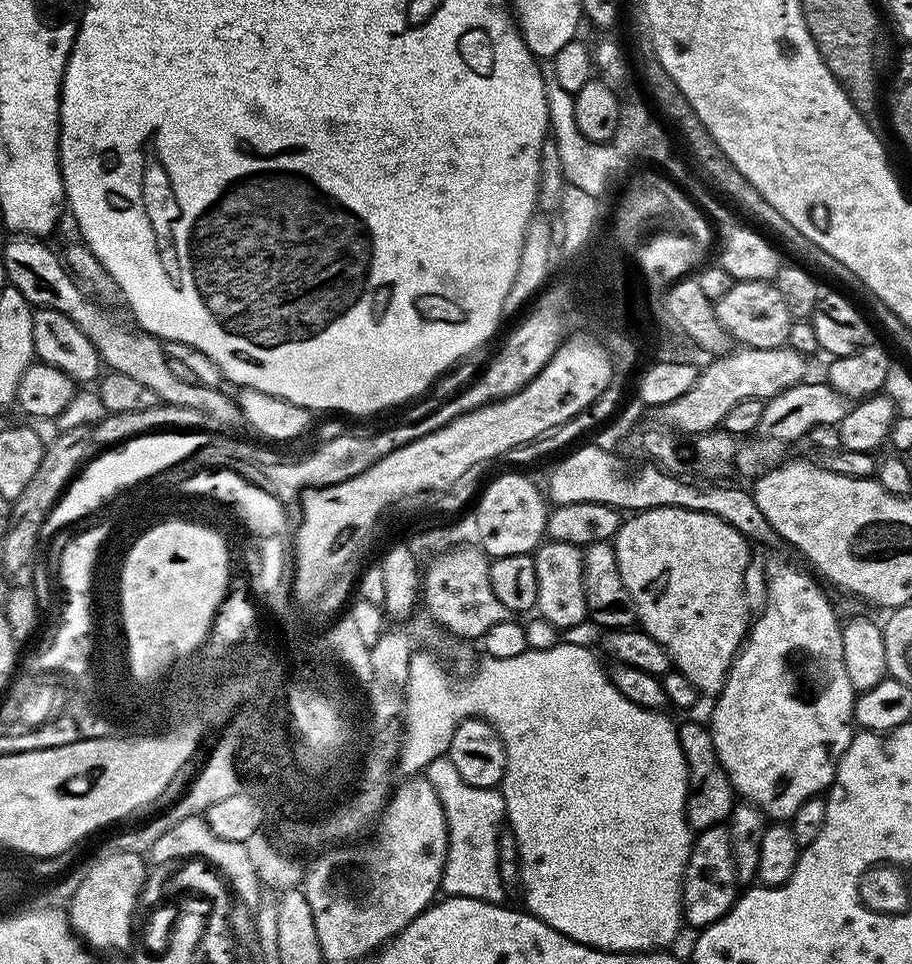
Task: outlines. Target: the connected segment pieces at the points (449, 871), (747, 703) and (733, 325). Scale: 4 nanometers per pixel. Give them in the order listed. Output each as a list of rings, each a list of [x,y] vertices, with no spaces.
[[[446,756],[428,764],[426,779],[434,785],[443,803],[448,824],[448,856],[441,880],[443,893],[447,897],[470,897],[501,903],[506,895],[499,859],[500,833],[507,815],[503,793],[493,788],[470,786]]]
[[[788,564],[774,565],[768,572],[768,597],[764,600],[764,609],[761,610],[757,620],[755,617],[751,621],[744,643],[741,644],[739,652],[732,659],[728,678],[724,682],[724,689],[720,691],[719,696],[715,697],[713,704],[716,705],[712,708],[712,724],[710,723],[714,750],[730,778],[735,795],[754,805],[755,808],[759,808],[769,821],[791,821],[798,806],[802,806],[802,802],[827,793],[836,776],[836,769],[840,767],[842,754],[846,754],[852,741],[857,693],[852,687],[850,678],[846,678],[846,662],[842,662],[841,627],[842,620],[836,617],[836,612],[828,602],[827,596],[806,573],[799,572],[798,569],[791,568]]]
[[[737,280],[720,300],[715,301],[714,307],[717,322],[737,345],[750,348],[782,348],[787,345],[794,319],[775,283]]]

